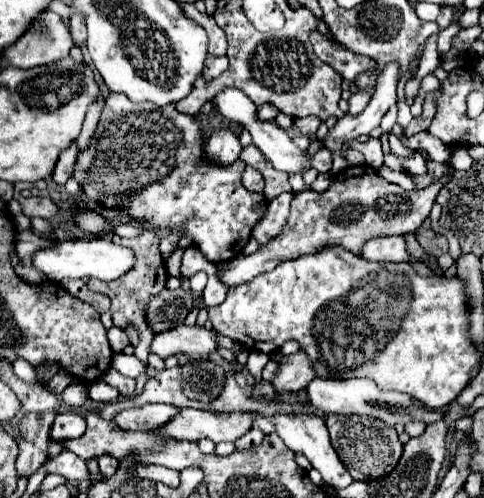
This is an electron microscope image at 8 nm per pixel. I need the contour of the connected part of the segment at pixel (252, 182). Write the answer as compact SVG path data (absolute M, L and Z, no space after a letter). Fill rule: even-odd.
M246 166L244 170L244 176L242 176L242 184L246 190L250 192L264 192L264 178L260 172L256 172L254 168Z

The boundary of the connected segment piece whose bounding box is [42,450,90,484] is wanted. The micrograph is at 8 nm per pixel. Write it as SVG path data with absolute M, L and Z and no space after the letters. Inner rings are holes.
M62 450L58 456L54 458L46 458L46 462L42 464L42 470L46 472L54 472L54 474L60 474L64 478L68 478L70 482L84 482L90 478L88 474L88 468L86 468L86 462L78 456L74 456L70 450Z

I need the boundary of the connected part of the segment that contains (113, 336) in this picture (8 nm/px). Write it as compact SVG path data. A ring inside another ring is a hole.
M112 326L112 328L108 330L108 340L110 340L110 346L112 346L114 352L122 352L122 350L130 344L128 336L126 336L120 328L116 328L116 326Z

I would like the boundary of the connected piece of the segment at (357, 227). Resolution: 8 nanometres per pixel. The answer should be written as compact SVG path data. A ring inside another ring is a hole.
M448 162L448 172L442 178L436 178L424 190L402 190L396 184L386 182L372 166L350 166L340 172L328 190L316 192L306 188L298 192L290 206L290 216L286 226L278 236L274 236L268 244L260 246L250 256L236 256L230 260L226 272L218 272L220 280L226 286L236 286L242 282L250 282L252 278L274 270L280 262L300 258L310 252L318 252L324 246L342 246L354 254L360 252L366 240L374 236L392 236L416 232L422 222L428 218L430 208L436 200L436 194L454 178L456 168Z

